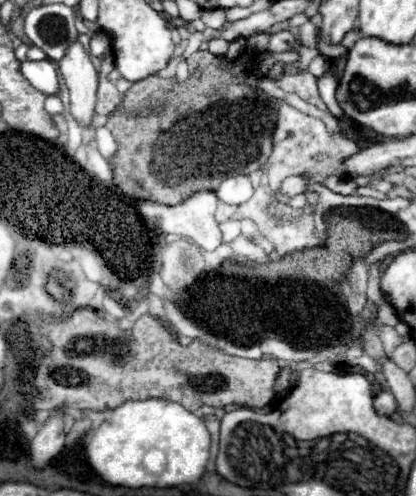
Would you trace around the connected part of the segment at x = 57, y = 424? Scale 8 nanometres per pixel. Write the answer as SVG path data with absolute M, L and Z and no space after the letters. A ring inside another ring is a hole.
M63 411L59 415L47 419L47 423L41 427L41 431L35 435L35 439L29 445L31 455L31 467L45 469L65 447L65 433L63 433Z

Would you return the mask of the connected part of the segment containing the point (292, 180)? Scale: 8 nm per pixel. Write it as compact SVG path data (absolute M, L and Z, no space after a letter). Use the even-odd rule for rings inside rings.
M291 175L291 177L287 177L287 179L283 181L283 185L281 185L281 193L287 195L287 197L301 195L301 193L307 191L309 181L311 181L309 175Z

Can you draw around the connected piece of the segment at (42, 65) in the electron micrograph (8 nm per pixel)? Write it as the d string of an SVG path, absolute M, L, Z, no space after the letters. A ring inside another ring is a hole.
M25 59L25 61L21 61L21 73L35 89L49 93L49 95L59 93L59 81L57 81L53 61L49 61L49 59L41 59L41 61Z

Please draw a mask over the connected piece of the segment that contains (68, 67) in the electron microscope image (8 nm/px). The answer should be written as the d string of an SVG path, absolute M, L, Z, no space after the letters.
M77 41L67 49L59 67L71 95L71 115L81 127L89 127L95 117L99 73Z

